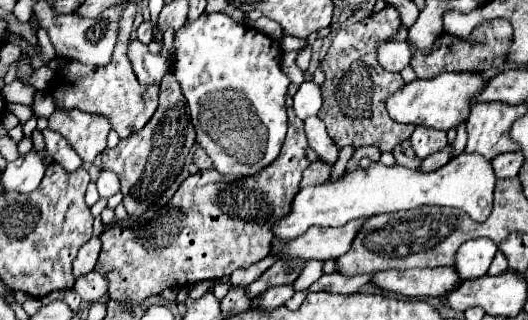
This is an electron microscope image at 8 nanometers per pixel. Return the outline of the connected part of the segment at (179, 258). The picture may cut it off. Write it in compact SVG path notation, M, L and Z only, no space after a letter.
M289 108L289 130L279 158L263 170L263 174L255 174L255 178L223 178L217 170L201 170L189 176L177 190L177 194L169 200L169 204L145 226L141 228L107 228L101 234L101 254L95 266L95 272L103 274L109 280L109 300L121 304L141 304L149 296L163 292L165 288L193 286L201 280L219 280L229 276L237 268L247 268L261 258L267 256L271 248L271 222L287 214L291 206L291 198L299 192L299 180L303 170L309 166L305 158L307 138L303 132L303 120L295 118L295 112Z

